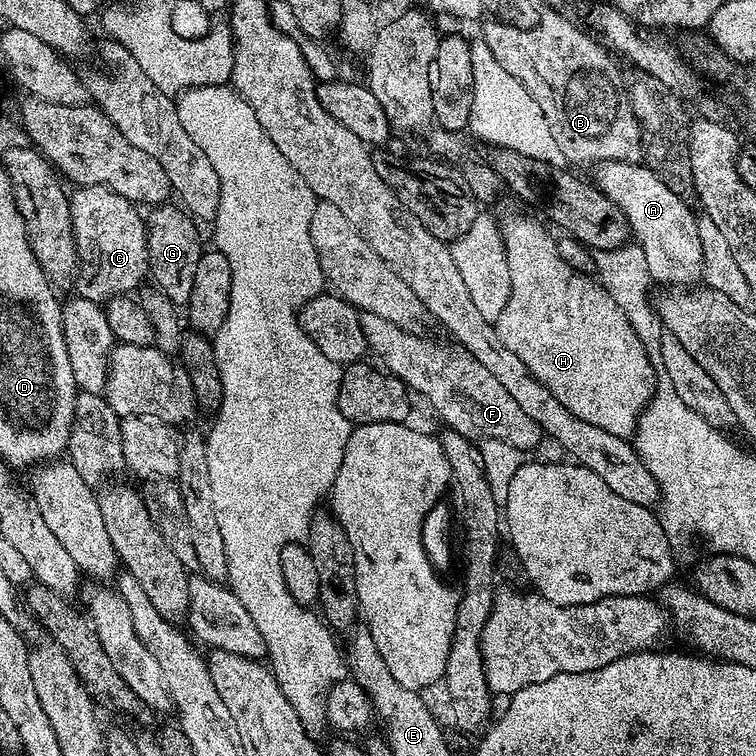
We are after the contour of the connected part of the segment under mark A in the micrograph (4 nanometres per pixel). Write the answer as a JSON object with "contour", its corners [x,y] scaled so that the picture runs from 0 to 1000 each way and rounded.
{"contour":[[[808,212],[787,218],[786,243],[792,251],[807,262],[828,286],[835,302],[835,311],[851,335],[854,336],[856,351],[864,372],[873,378],[915,378],[930,366],[931,348],[929,347],[929,324],[923,316],[922,282],[910,276],[911,266],[903,259],[892,257],[870,230],[865,230],[851,216],[833,212]]]}

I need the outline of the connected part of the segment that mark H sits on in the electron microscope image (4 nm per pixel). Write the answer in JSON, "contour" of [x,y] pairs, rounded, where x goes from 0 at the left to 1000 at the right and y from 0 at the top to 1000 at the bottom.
{"contour":[[[677,280],[673,286],[661,286],[659,295],[661,298],[661,308],[667,316],[667,329],[669,331],[669,347],[675,352],[675,394],[669,399],[669,410],[664,410],[664,415],[653,425],[659,437],[659,447],[664,447],[664,452],[672,462],[680,463],[680,468],[685,468],[685,474],[690,474],[690,479],[696,479],[696,484],[701,489],[701,495],[706,495],[706,500],[712,500],[712,505],[717,505],[728,516],[728,521],[733,521],[733,526],[738,526],[738,532],[743,532],[743,537],[758,542],[772,542],[767,540],[810,540],[810,561],[807,569],[812,574],[827,579],[835,578],[841,569],[841,561],[848,556],[852,548],[852,540],[858,534],[860,526],[868,515],[868,495],[864,484],[860,481],[854,463],[851,462],[849,452],[844,450],[843,442],[839,439],[839,431],[828,421],[828,415],[812,399],[811,394],[802,386],[798,378],[790,373],[782,364],[771,360],[761,360],[754,352],[749,352],[749,347],[743,347],[743,336],[741,335],[741,324],[737,313],[729,312],[717,298],[709,291],[702,291],[698,286],[692,286],[688,280]]]}

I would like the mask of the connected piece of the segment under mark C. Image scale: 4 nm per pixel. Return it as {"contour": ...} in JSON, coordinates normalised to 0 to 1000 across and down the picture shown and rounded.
{"contour":[[[114,243],[99,253],[90,267],[101,335],[106,337],[99,390],[136,403],[152,392],[179,388],[197,364],[196,299],[187,276],[140,246]]]}

